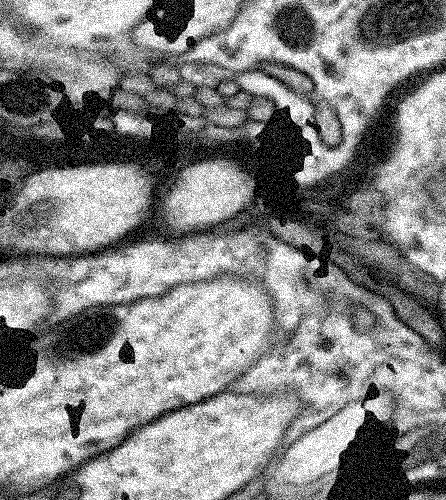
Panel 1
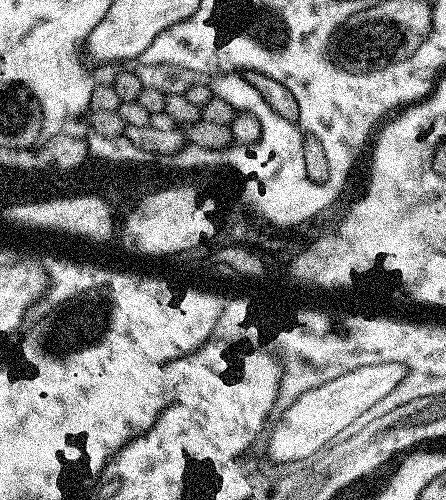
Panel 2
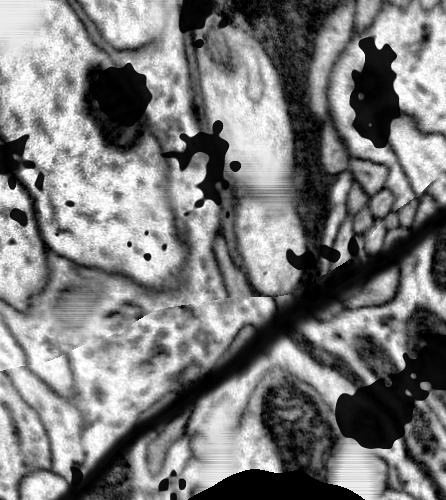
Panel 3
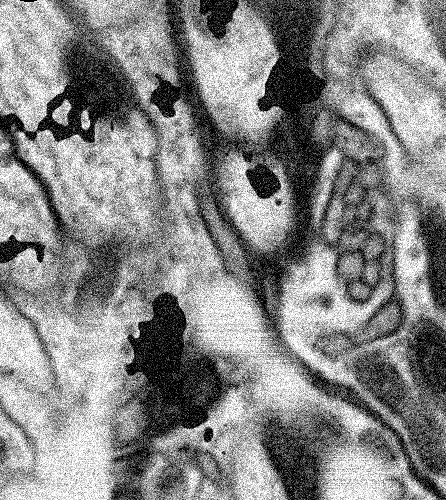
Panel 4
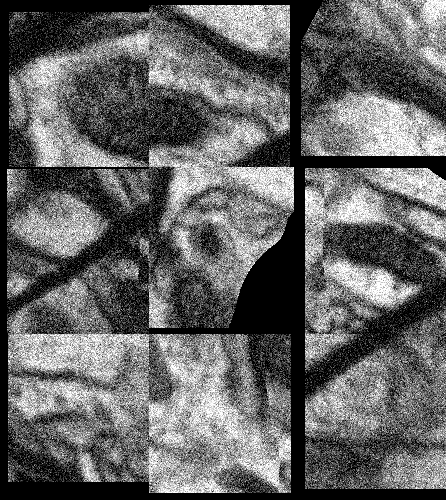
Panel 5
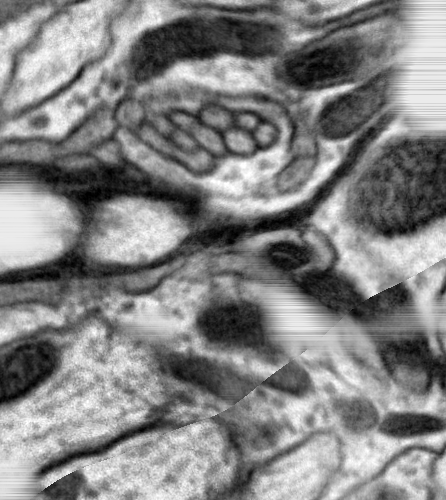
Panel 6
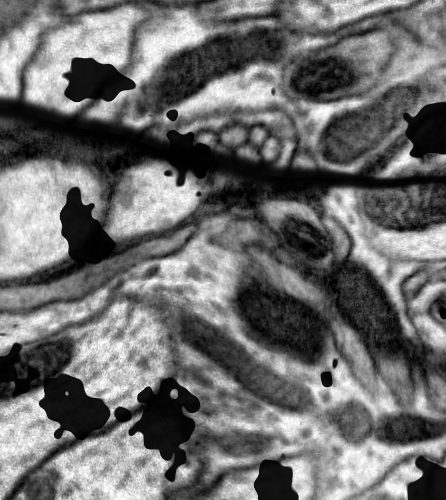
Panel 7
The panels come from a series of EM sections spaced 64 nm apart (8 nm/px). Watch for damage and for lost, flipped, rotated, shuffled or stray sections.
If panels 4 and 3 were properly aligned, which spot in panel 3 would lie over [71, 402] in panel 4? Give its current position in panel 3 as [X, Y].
[89, 394]

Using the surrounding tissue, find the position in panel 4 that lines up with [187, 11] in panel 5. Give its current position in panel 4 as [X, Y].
[185, 27]

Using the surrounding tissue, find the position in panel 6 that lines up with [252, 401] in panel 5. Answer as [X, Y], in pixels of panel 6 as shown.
[374, 353]

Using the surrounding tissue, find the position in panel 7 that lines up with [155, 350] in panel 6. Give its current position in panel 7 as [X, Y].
[179, 312]

